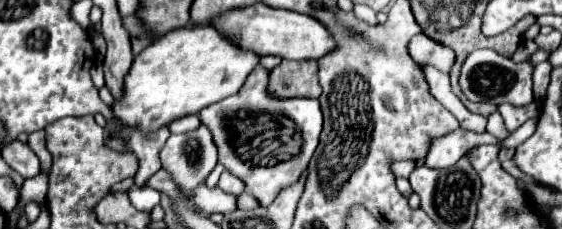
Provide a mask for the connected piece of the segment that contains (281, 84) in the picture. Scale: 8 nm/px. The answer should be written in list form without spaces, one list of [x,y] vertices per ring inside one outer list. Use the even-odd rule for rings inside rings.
[[[283,59],[269,75],[269,93],[275,97],[319,97],[317,63]]]

